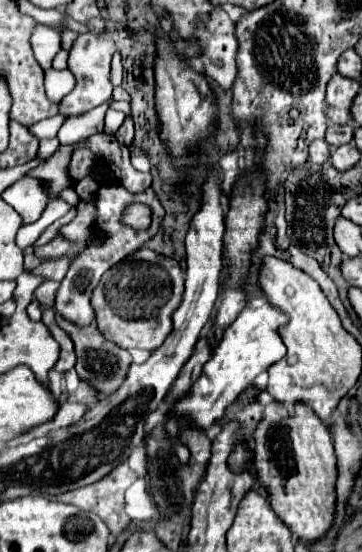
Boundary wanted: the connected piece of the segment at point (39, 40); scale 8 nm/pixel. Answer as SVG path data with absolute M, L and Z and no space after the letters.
M37 26L31 36L31 44L33 44L33 52L35 52L35 58L41 64L41 68L49 70L55 54L61 50L59 32L53 28L47 28L47 26Z

